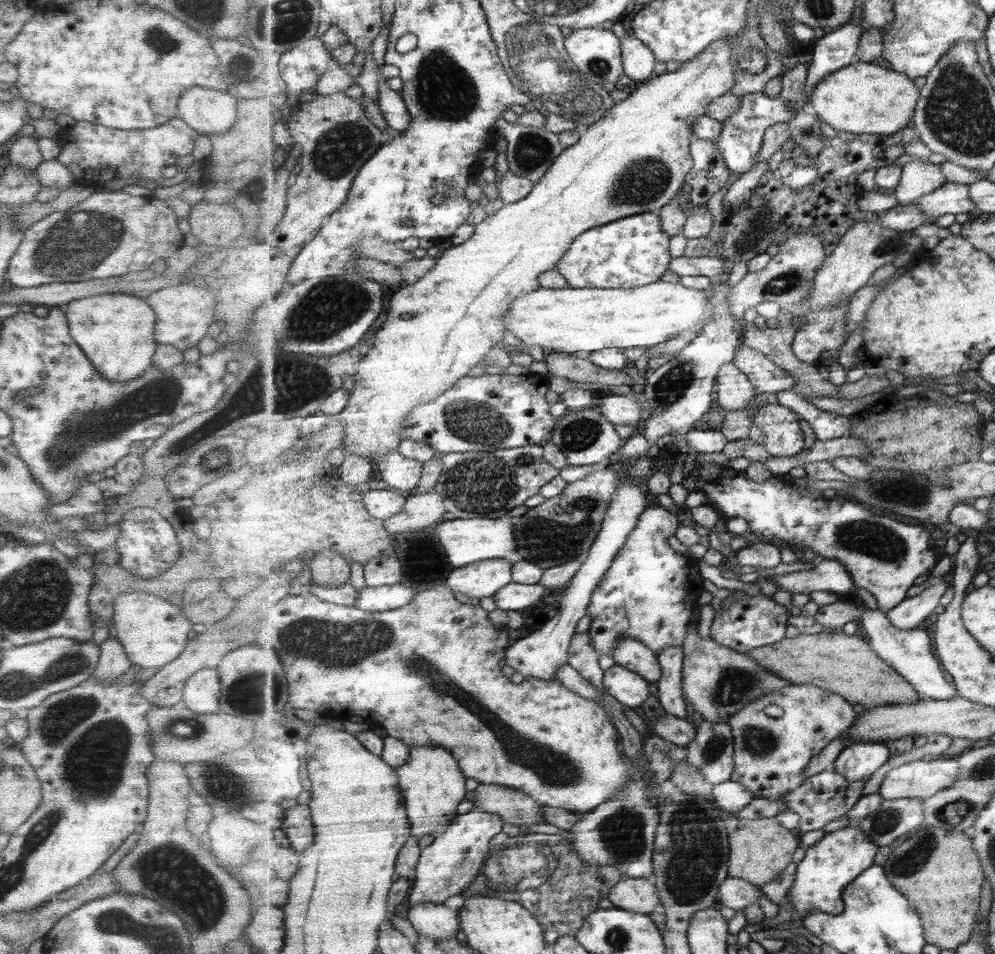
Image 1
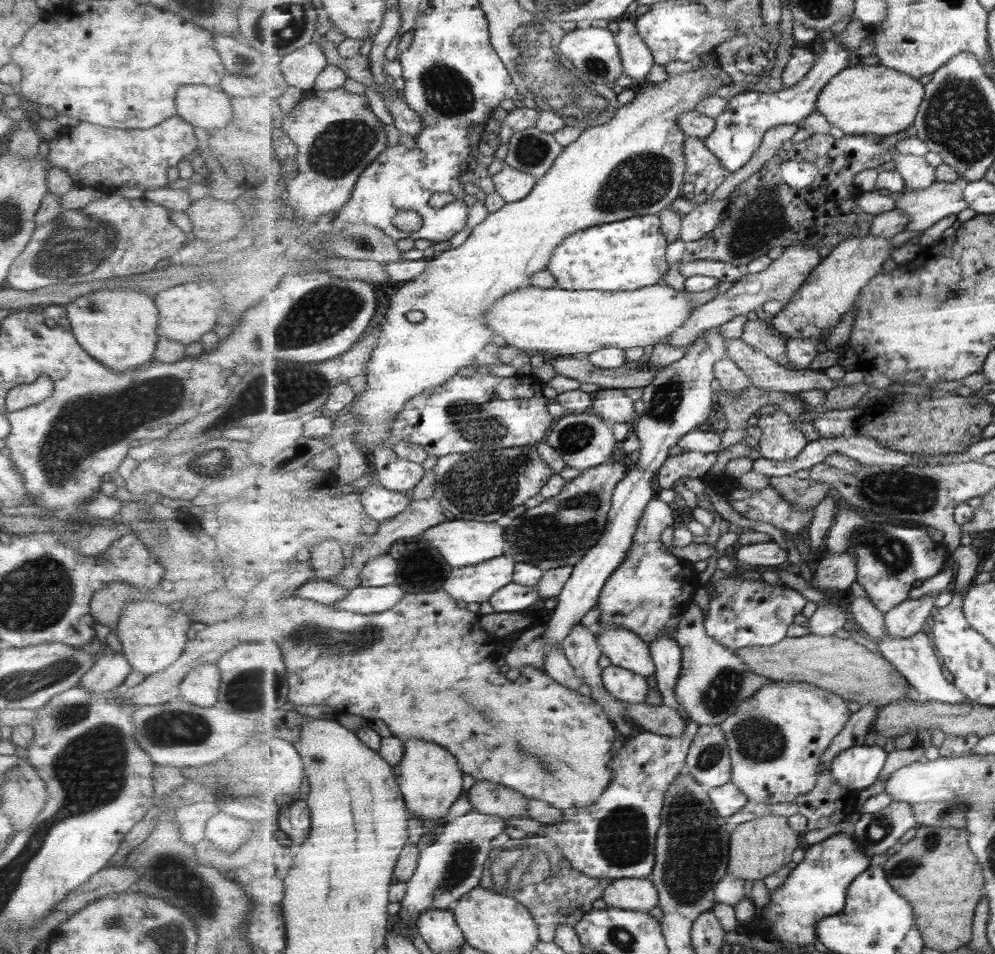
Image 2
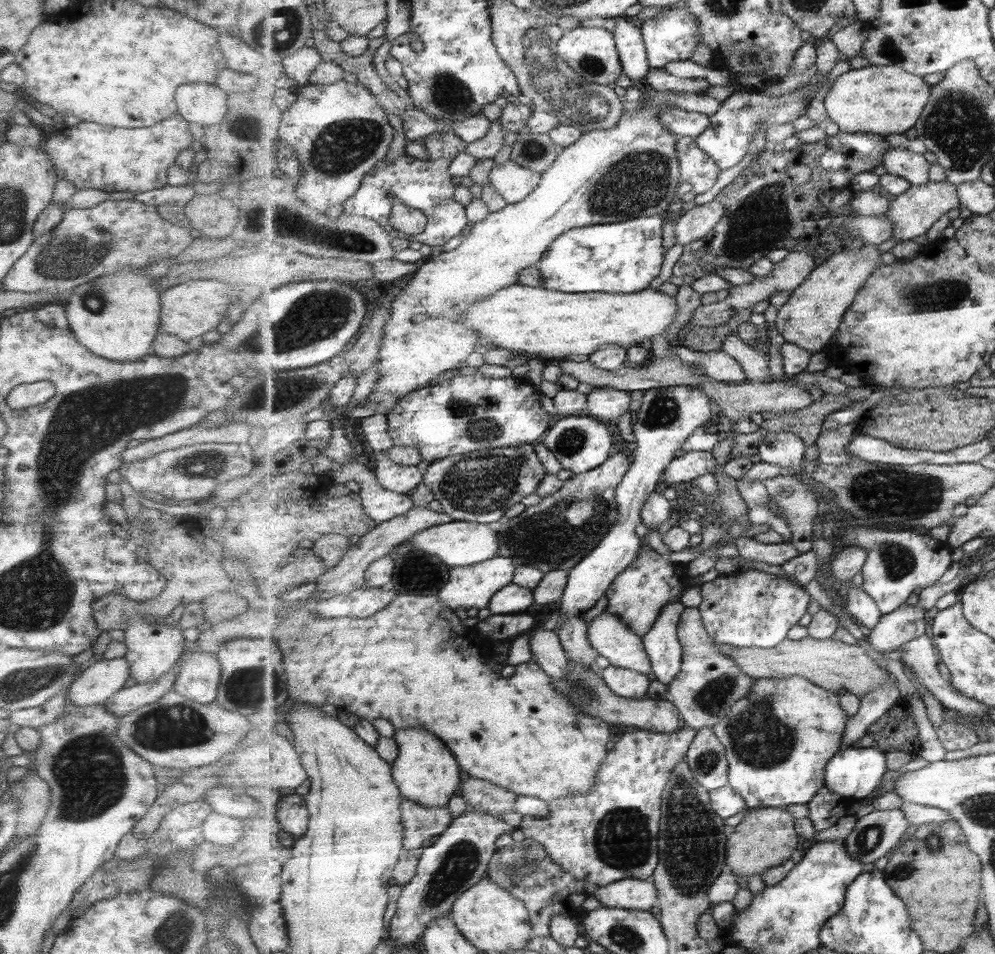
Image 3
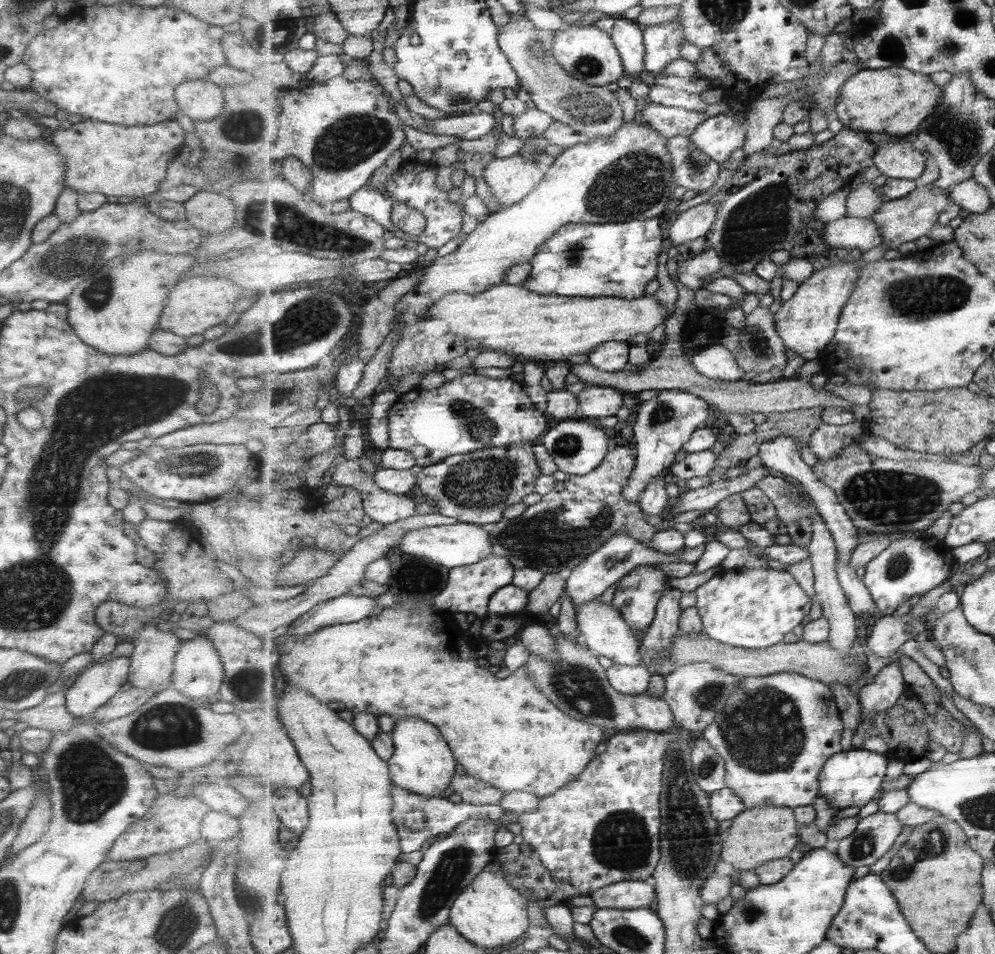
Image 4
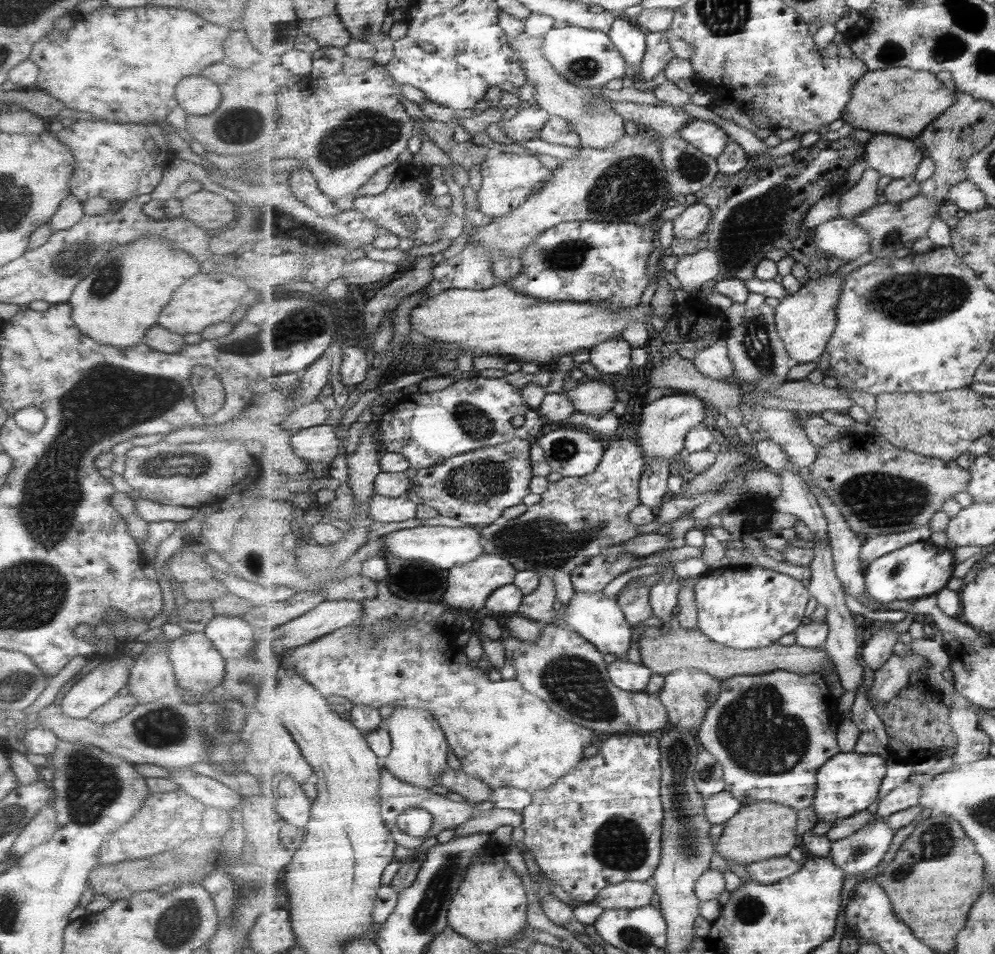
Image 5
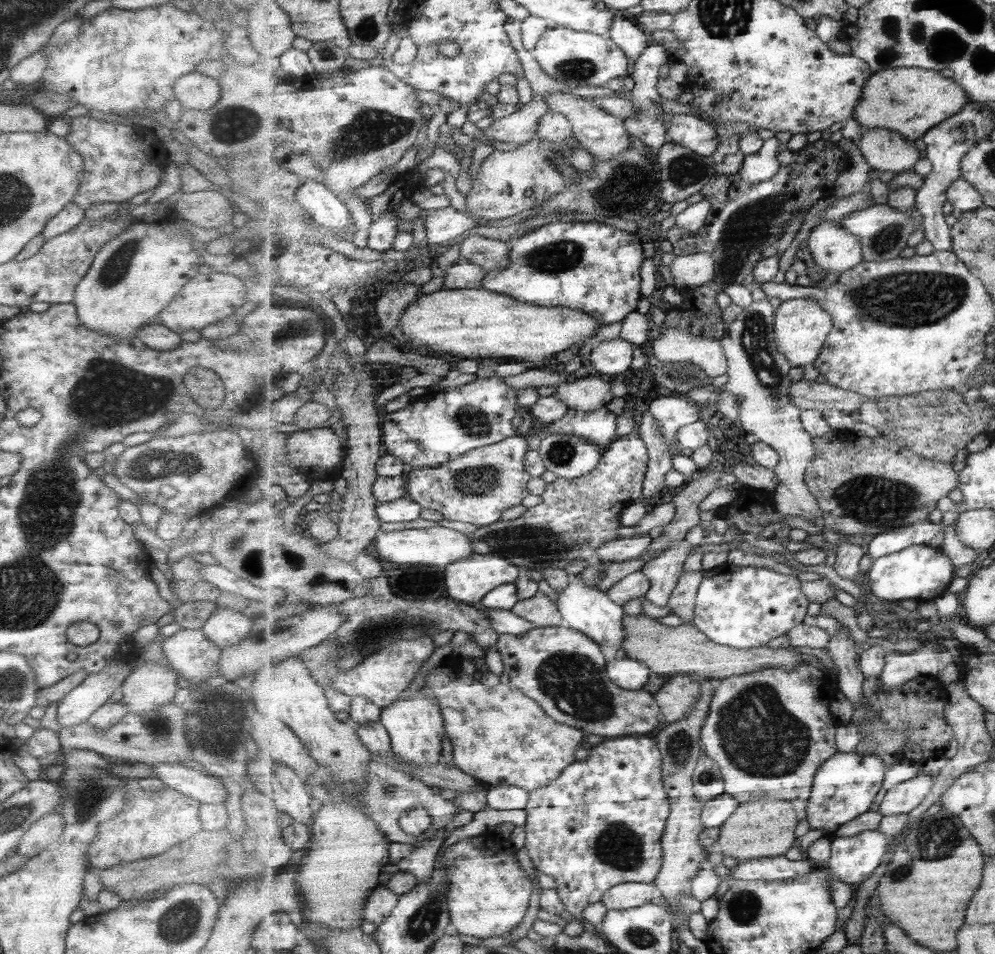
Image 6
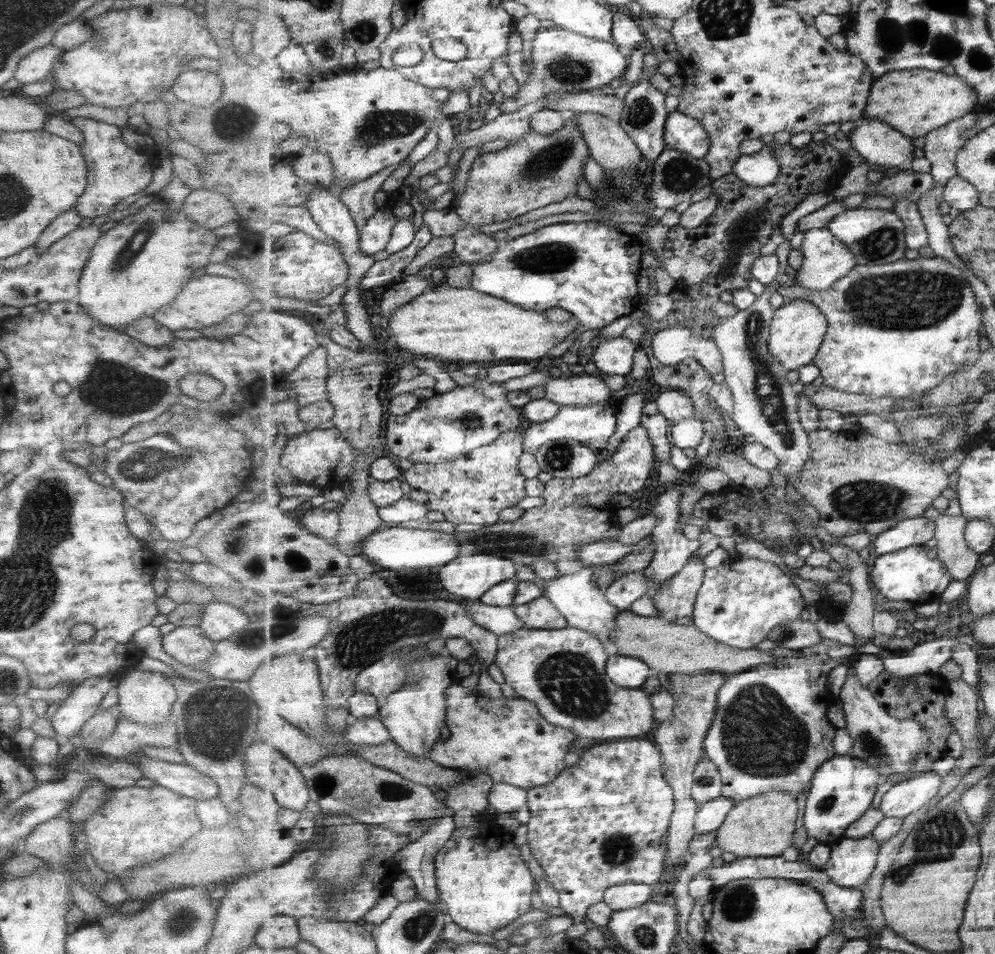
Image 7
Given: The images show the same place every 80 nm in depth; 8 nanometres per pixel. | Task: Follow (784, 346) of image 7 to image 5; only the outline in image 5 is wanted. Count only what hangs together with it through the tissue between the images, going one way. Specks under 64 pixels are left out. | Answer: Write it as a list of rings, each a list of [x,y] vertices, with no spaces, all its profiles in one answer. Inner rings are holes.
[[[833,270],[824,275],[811,275],[807,282],[801,288],[787,296],[784,301],[778,304],[776,309],[776,326],[780,337],[785,343],[786,349],[789,351],[791,358],[797,363],[815,362],[824,355],[825,349],[828,347],[828,342],[832,339],[833,333],[837,326],[837,307],[840,304],[842,290],[844,290],[846,275],[839,275]]]

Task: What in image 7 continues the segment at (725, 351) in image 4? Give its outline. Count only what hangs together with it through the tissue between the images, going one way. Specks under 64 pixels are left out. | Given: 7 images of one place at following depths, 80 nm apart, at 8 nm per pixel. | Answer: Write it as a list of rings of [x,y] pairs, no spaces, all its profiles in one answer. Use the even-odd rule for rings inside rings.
[[[676,326],[659,331],[652,340],[652,353],[663,364],[673,366],[696,359],[709,374],[724,372],[724,356],[711,336],[694,333],[689,326]]]

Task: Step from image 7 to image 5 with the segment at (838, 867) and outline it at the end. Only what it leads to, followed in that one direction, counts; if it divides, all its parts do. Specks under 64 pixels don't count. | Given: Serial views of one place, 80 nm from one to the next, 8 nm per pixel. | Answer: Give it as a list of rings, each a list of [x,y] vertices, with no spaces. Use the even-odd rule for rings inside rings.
[[[877,816],[855,834],[832,841],[830,856],[844,868],[846,878],[859,872],[869,872],[883,862],[895,840],[895,831],[888,823],[888,817]]]

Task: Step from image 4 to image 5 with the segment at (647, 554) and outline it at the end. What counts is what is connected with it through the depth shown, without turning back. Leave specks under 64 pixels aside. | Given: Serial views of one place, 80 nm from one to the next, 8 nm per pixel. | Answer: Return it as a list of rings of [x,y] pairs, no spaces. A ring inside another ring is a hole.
[[[623,543],[615,544],[607,548],[603,554],[572,570],[574,590],[577,593],[589,594],[601,592],[617,576],[627,572],[639,558],[623,552]]]

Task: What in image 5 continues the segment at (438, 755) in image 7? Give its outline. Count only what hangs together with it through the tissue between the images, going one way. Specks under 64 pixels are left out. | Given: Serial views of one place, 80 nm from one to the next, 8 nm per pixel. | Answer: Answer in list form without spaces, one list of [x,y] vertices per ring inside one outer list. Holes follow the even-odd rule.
[[[383,619],[368,627],[351,625],[285,652],[281,667],[297,671],[327,699],[349,699],[354,706],[366,704],[373,708],[410,706],[432,710],[462,770],[483,780],[494,790],[512,786],[534,794],[549,788],[585,759],[587,746],[597,744],[593,740],[598,731],[575,724],[556,713],[540,696],[525,690],[516,678],[491,680],[483,668],[471,666],[465,652],[451,648],[454,637],[446,636],[447,630],[416,620]]]

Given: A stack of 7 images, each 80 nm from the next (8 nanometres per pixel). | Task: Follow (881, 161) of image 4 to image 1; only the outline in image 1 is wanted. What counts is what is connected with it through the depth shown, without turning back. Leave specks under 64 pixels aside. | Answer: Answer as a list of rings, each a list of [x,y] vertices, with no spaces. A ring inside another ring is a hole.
[[[910,161],[905,163],[901,170],[901,184],[894,190],[901,205],[911,205],[947,183],[943,170],[937,164]]]

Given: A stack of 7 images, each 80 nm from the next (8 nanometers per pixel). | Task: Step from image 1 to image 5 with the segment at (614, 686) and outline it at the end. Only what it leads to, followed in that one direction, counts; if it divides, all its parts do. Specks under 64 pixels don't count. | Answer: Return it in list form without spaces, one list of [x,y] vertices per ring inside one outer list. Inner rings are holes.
[[[620,659],[608,664],[609,678],[621,690],[643,692],[653,676],[653,671],[645,664],[633,664]]]

